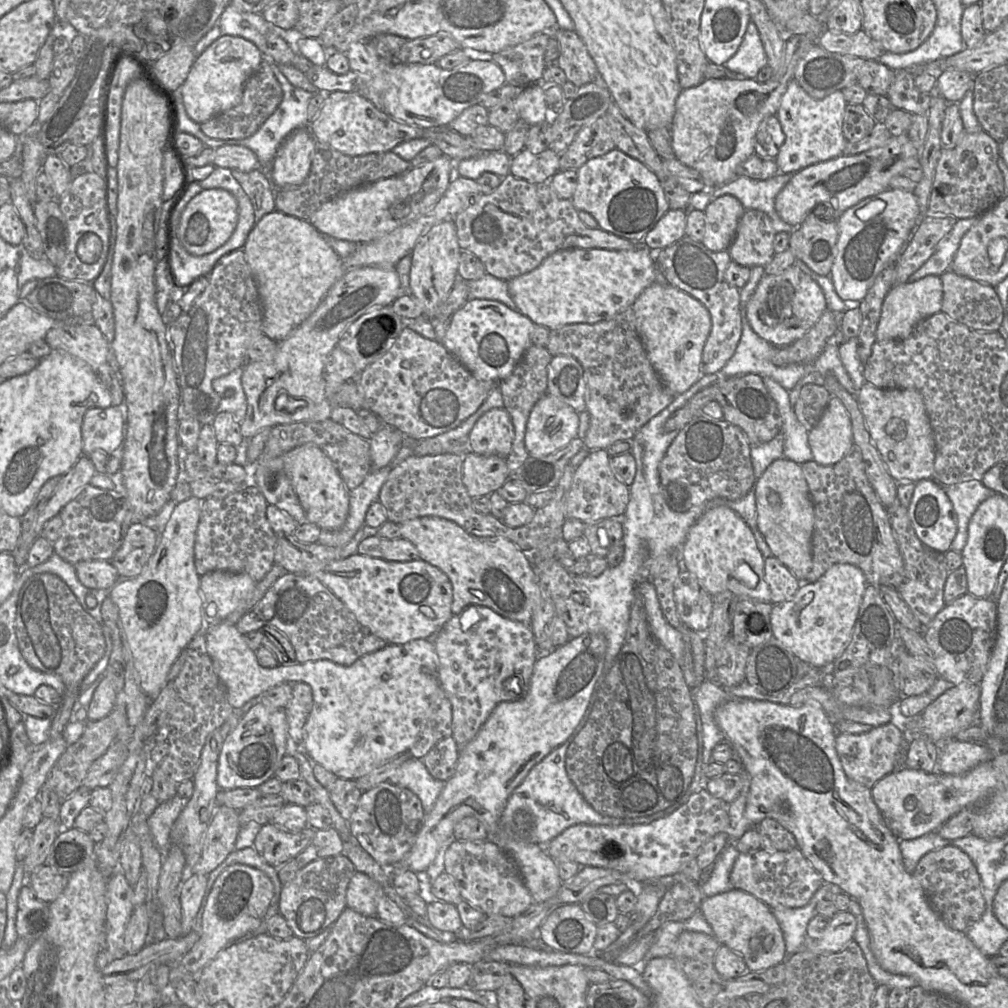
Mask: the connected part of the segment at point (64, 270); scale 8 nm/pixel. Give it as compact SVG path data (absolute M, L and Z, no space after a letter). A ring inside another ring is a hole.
M95 172L81 173L73 177L62 197L58 197L68 229L68 243L63 262L56 269L56 275L68 280L92 283L101 273L107 260L111 233L107 205L107 178Z

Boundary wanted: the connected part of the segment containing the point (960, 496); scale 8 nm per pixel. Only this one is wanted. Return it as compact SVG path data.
M977 480L943 487L956 513L958 528L950 550L961 553L968 541L968 528L973 514L982 502L997 493Z

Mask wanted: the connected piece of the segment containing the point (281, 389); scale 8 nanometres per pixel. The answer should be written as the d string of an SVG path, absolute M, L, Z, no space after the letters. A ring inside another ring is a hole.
M361 266L348 269L330 287L314 312L285 339L277 341L277 351L272 361L253 362L243 370L241 383L247 410L240 422L242 437L251 439L262 429L275 425L330 419L331 405L325 395L324 380L326 357L351 322L371 309L391 305L401 293L395 268ZM281 395L292 397L299 407L291 413L277 410L275 401Z

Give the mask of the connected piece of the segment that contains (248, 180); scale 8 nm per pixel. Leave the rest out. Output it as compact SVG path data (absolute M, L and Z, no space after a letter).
M231 169L233 177L248 195L254 208L255 224L276 210L275 185L260 169L243 172Z

